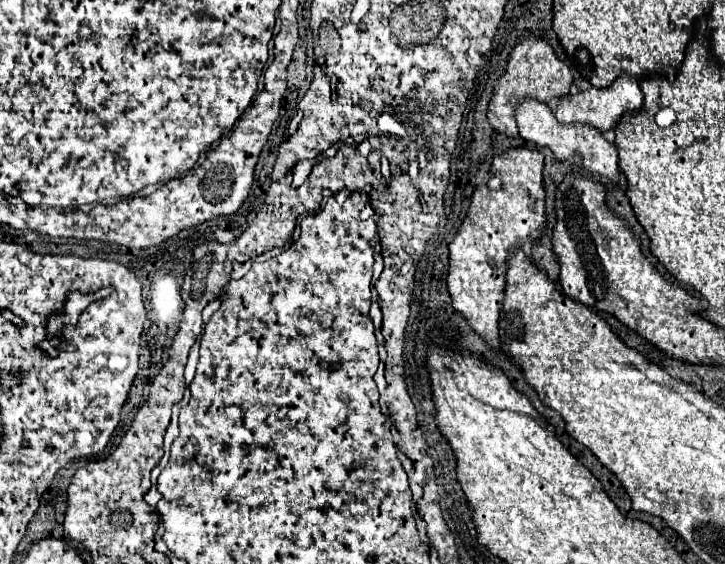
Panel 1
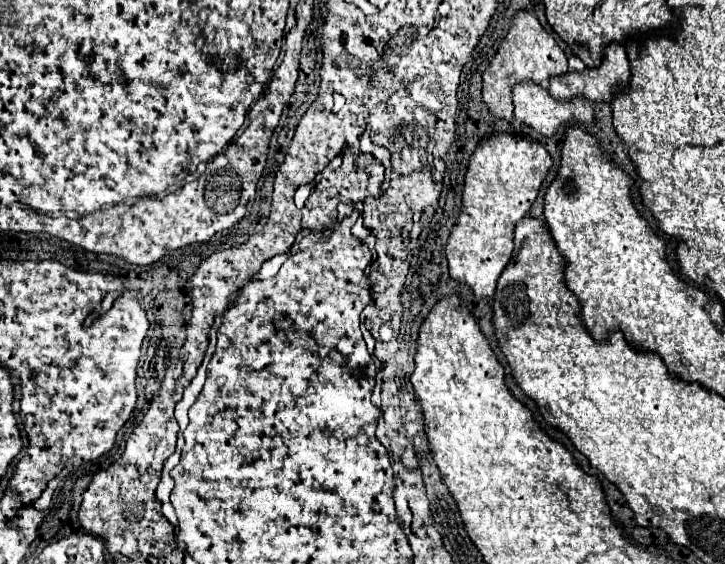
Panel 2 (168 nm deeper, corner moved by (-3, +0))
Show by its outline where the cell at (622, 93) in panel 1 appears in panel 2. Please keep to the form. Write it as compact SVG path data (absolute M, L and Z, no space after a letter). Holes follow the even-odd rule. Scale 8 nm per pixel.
M612 44L606 50L606 62L602 62L598 68L586 68L584 72L566 72L560 76L550 78L550 96L558 100L572 100L576 96L584 96L588 102L606 102L612 100L614 94L626 90L630 80L630 62L626 56L626 50L620 44Z

